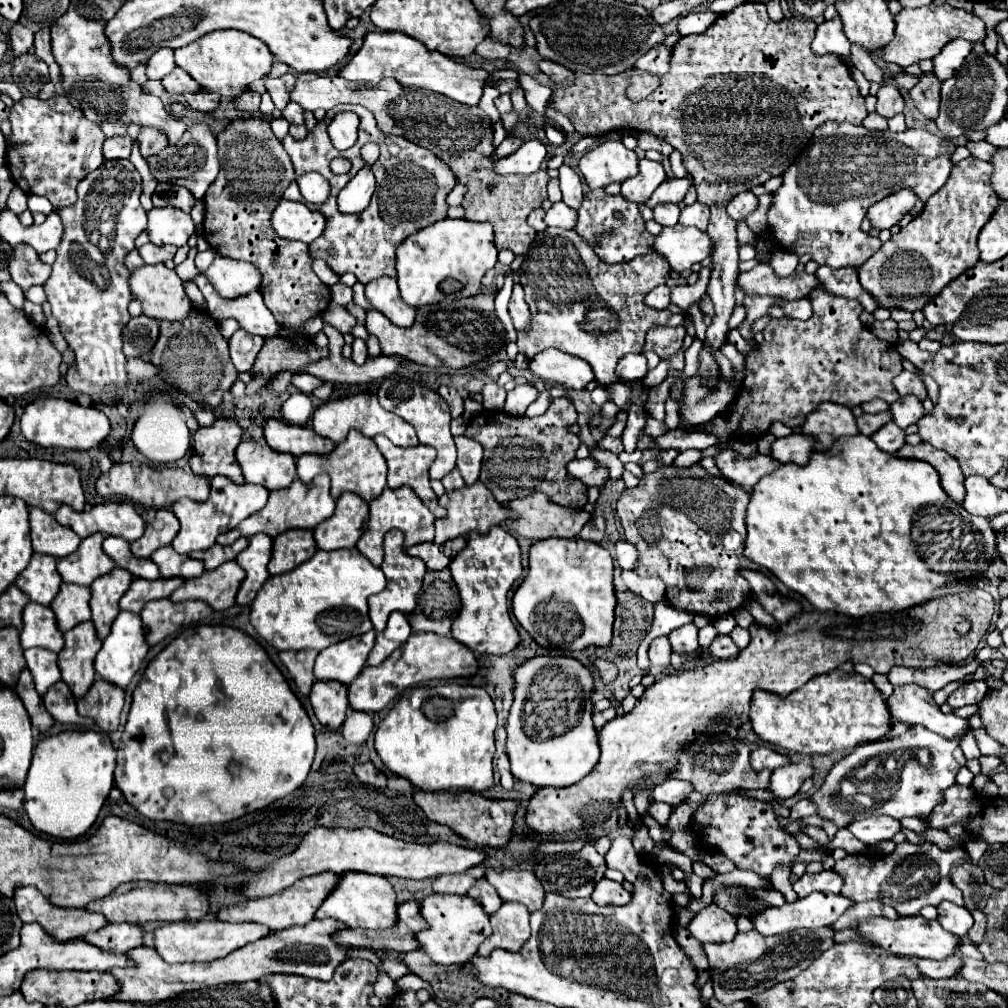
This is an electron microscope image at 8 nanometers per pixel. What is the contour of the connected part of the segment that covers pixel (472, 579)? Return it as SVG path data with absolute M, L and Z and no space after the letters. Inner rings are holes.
M492 527L486 535L470 533L466 547L452 559L450 573L460 591L460 613L452 623L450 635L464 643L474 653L506 655L518 643L518 631L508 615L508 593L514 581L522 575L520 547L514 535L502 527Z

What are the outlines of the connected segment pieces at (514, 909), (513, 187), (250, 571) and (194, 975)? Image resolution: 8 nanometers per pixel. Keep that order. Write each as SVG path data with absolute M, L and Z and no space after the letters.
M504 903L492 917L492 937L488 937L478 953L488 955L492 949L506 949L506 951L520 951L526 939L530 937L530 913L520 903Z
M322 75L306 83L298 81L290 99L310 111L328 111L340 103L358 103L374 113L382 133L390 135L394 127L402 127L402 137L440 157L456 175L458 183L468 187L462 201L466 219L492 223L494 245L498 251L510 249L516 255L528 253L536 231L526 223L526 219L530 211L540 207L540 203L546 199L546 185L550 177L542 169L532 175L498 175L492 159L496 149L492 121L480 107L456 105L452 99L438 93L406 89L394 79L384 79L384 85L380 87L360 87L336 75Z
M256 533L250 539L250 545L242 553L238 553L236 563L246 571L246 579L238 589L236 603L250 605L254 601L256 593L270 575L266 569L270 561L270 553L272 553L272 539L264 537L264 533Z
M314 919L304 927L290 927L290 929L272 933L268 937L262 937L260 941L254 941L252 945L246 945L244 949L236 949L236 953L230 953L224 959L207 963L168 964L162 961L162 957L152 947L142 945L126 953L134 961L134 967L112 969L112 975L116 975L116 979L122 985L122 991L116 993L114 999L158 1003L184 991L212 987L224 981L226 983L252 981L252 979L262 979L274 973L302 975L310 979L328 981L332 979L334 969L348 959L348 951L352 949L352 947L336 945L334 933L338 933L340 929L346 929L346 925L340 925L338 921L332 921L332 919Z

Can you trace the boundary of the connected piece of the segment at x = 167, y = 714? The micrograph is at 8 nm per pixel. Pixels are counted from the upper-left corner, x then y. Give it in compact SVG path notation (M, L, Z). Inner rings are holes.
M198 625L198 627L184 629L180 633L180 637L172 639L170 645L148 663L148 667L140 679L140 685L134 689L128 723L124 727L124 733L122 733L122 739L118 745L118 763L116 763L114 779L116 779L116 787L124 793L126 801L132 807L136 807L142 815L146 815L148 819L168 819L168 821L176 821L176 823L188 823L188 825L216 825L216 823L226 823L226 821L238 819L250 811L262 809L262 807L270 805L272 801L286 797L294 789L298 789L310 773L312 759L314 759L314 747L316 747L314 745L314 725L312 725L310 717L306 715L306 709L302 707L298 697L292 693L286 677L270 661L264 647L256 639L252 639L250 635L246 635L238 629ZM164 753L170 755L168 761L162 759ZM232 761L236 761L240 765L240 771L236 775L232 775L228 771L228 765Z

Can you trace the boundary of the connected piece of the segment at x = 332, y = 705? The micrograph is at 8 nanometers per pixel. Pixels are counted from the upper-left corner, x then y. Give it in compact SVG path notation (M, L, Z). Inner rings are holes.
M316 681L310 693L314 715L328 729L340 729L348 709L348 685L340 681Z

